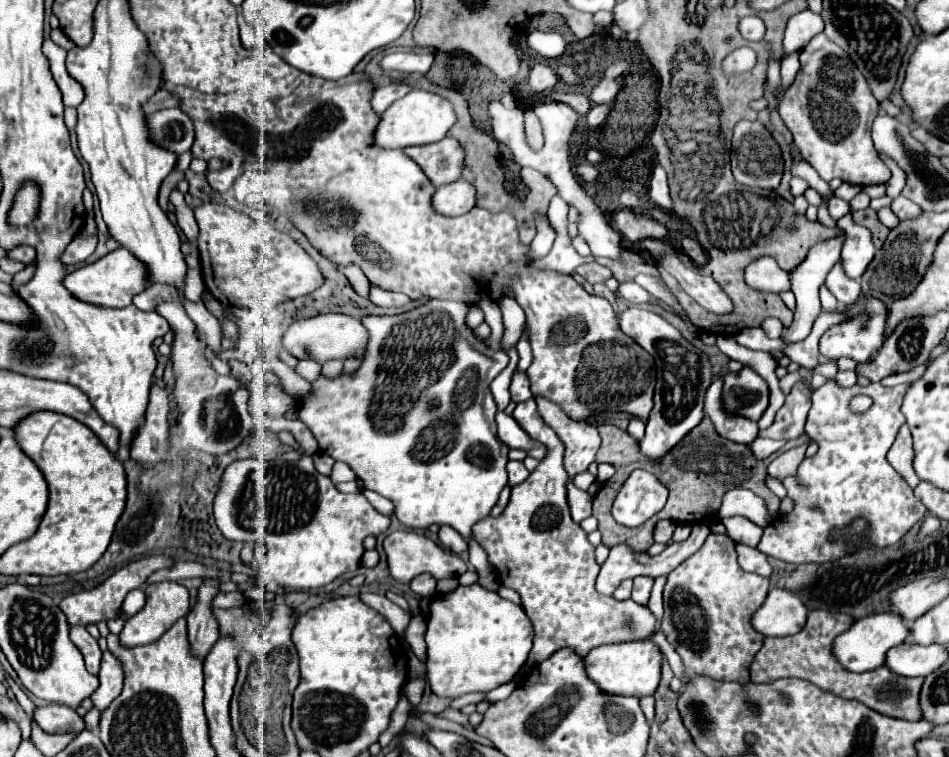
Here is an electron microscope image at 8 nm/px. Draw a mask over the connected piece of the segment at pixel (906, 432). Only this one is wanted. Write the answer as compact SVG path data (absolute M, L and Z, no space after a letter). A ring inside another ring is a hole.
M904 424L900 428L899 433L897 433L897 439L895 439L893 447L889 449L889 463L915 489L919 485L919 477L915 475L915 471L911 467L911 455L913 455L911 433L907 424Z

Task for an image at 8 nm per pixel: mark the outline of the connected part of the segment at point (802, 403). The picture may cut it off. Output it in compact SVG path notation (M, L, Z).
M803 383L793 385L791 393L785 399L785 405L777 411L773 425L759 431L759 435L769 439L783 439L783 441L799 439L801 435L805 435L803 427L809 407L811 407L811 391Z

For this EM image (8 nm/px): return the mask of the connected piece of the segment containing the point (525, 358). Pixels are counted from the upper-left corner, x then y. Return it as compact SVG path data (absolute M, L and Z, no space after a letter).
M527 325L523 327L523 335L521 335L521 339L519 339L519 343L517 343L517 349L519 349L519 371L525 371L529 365L531 365L531 359L533 359L533 355L531 355L531 345L529 345L529 333L527 333Z

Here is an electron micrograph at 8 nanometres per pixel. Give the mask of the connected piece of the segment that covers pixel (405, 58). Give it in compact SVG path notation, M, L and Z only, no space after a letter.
M395 51L381 61L381 69L395 69L403 73L427 73L435 55L433 53L415 53L415 51Z

